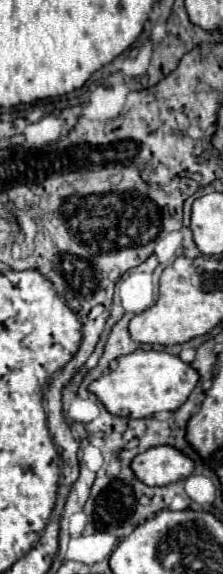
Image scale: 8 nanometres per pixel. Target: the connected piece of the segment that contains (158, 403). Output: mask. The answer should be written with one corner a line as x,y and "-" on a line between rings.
136,350
128,356
118,358
118,366
106,376
90,384
90,390
100,398
110,414
122,418
148,418
156,412
178,410
192,390
196,388
200,376
198,372
182,362
178,356
156,350

